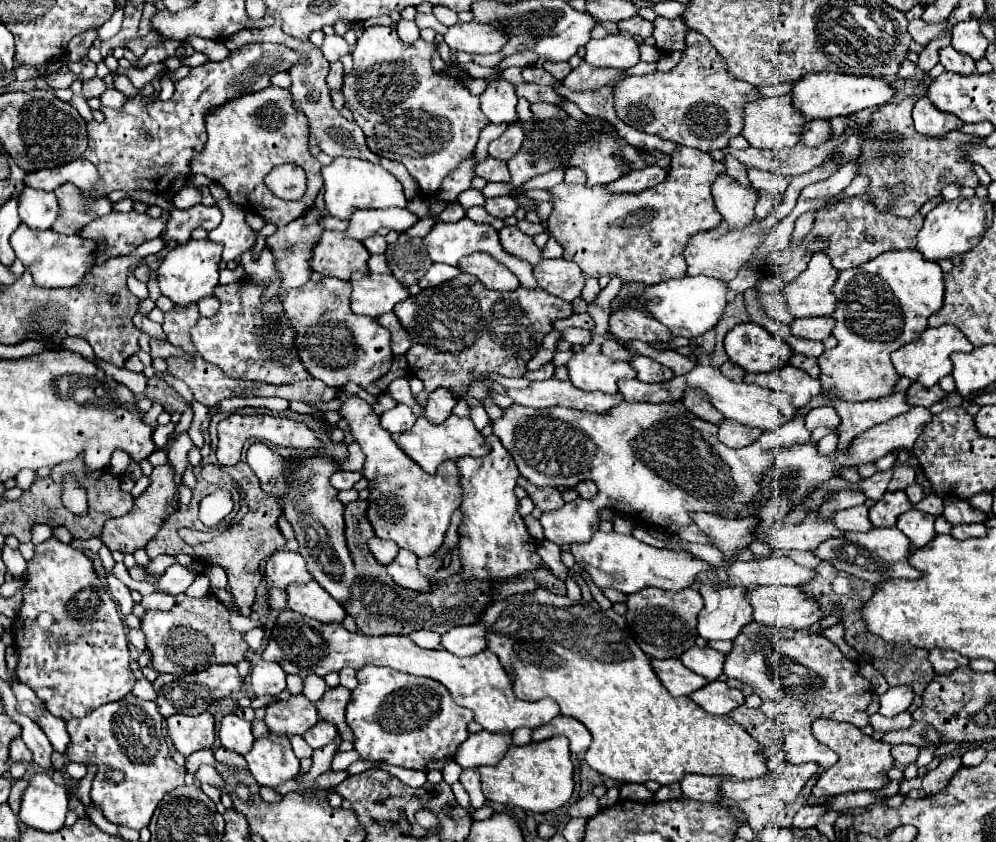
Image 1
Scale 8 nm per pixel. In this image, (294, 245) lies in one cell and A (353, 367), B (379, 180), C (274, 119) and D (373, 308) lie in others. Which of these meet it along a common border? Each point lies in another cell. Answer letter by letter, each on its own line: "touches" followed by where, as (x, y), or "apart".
A: touches (298, 287)
B: touches (327, 211)
C: touches (296, 217)
D: apart

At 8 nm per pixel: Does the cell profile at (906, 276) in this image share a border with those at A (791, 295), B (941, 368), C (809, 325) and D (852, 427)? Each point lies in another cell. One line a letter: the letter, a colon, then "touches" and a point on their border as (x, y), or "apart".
A: touches (833, 293)
B: touches (901, 347)
C: touches (834, 324)
D: touches (856, 402)

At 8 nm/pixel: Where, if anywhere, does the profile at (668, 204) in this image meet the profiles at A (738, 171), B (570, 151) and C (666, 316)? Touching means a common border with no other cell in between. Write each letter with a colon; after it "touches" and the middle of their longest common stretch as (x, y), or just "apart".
A: touches (725, 167)
B: touches (595, 185)
C: touches (665, 279)

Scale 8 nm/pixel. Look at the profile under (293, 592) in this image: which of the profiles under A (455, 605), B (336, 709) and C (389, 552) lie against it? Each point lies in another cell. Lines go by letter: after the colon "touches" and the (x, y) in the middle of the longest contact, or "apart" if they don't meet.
A: touches (344, 608)
B: apart
C: apart

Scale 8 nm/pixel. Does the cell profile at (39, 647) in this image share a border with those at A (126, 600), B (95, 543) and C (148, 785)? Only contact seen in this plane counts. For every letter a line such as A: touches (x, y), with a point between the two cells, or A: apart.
A: touches (114, 601)
B: touches (74, 547)
C: touches (99, 705)

